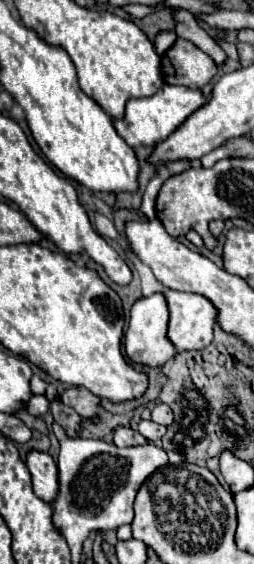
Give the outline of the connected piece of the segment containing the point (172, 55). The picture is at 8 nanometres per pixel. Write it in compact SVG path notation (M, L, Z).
M177 38L161 56L161 74L165 84L199 90L211 82L217 74L217 66L193 42Z

